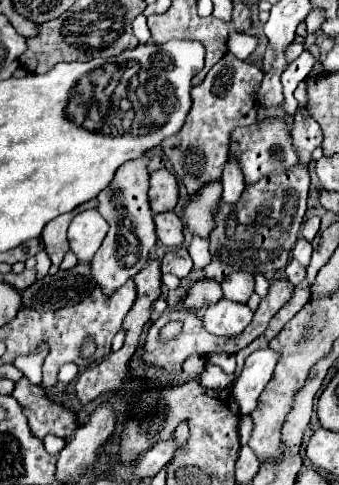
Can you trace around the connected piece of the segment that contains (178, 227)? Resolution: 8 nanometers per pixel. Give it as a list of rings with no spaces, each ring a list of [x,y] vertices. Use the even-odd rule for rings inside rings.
[[[173,211],[155,215],[155,227],[157,227],[157,237],[163,245],[181,247],[181,243],[183,243],[183,221]]]

